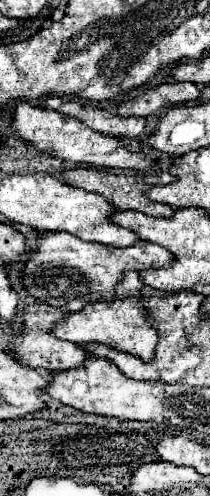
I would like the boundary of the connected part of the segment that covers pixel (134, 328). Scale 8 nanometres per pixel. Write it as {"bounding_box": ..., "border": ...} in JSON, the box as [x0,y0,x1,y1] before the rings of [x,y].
{"bounding_box":[53,272,159,362],"border":[[[127,272],[125,284],[117,288],[117,300],[109,304],[109,308],[83,308],[81,312],[73,314],[69,312],[63,322],[53,328],[53,334],[57,334],[61,340],[77,342],[77,344],[105,344],[113,350],[131,354],[141,358],[143,362],[151,362],[155,356],[155,346],[159,342],[159,332],[151,326],[149,316],[145,308],[141,306],[141,288],[143,278],[139,272]]]}

